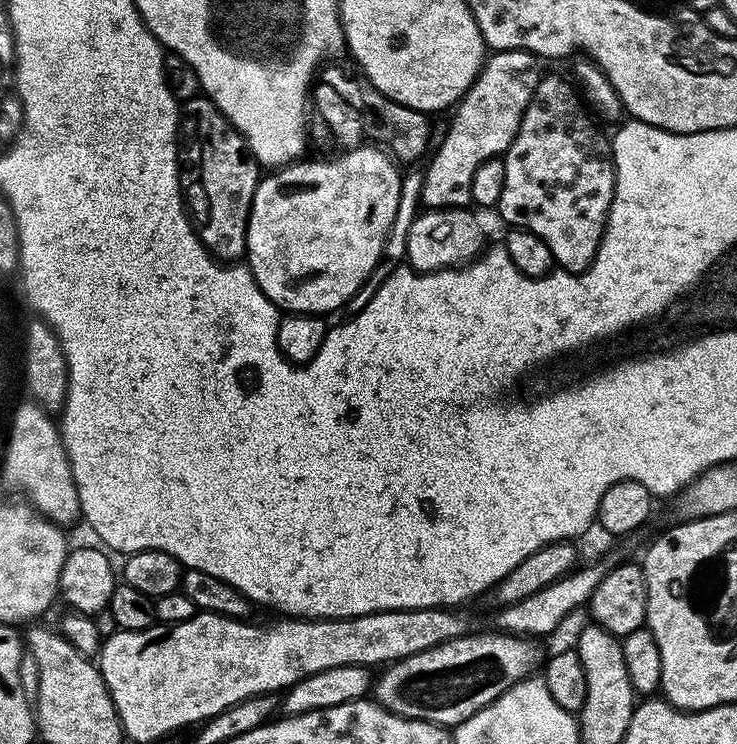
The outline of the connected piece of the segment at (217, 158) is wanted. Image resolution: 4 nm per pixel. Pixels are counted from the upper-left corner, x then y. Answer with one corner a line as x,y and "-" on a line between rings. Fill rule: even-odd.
197,96
183,103
182,114
188,121
199,120
201,134
208,138
208,154
202,158
202,193
209,207
226,206
236,210
236,224
248,224
253,200
262,179
261,165
257,164
248,150
247,140
228,119
214,106
212,100

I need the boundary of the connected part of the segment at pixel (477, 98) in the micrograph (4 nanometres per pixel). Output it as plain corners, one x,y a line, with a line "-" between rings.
498,52
485,63
483,72
474,82
474,86
464,95
455,109
456,117
444,136
444,141
435,149
431,157
432,165
423,173
424,193
423,207
428,210
445,210
454,208
467,209
472,204
472,187
474,174
478,174
481,166
486,162
499,160
510,150
510,146
518,138
518,130
522,126
522,118
534,98
534,90
538,90
542,79
540,72
541,61
531,52

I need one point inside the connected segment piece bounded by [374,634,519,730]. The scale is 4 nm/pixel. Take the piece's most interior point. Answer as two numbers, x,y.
444,686

